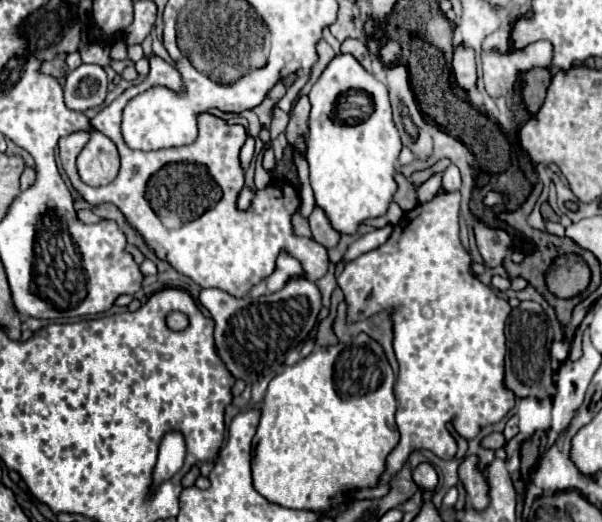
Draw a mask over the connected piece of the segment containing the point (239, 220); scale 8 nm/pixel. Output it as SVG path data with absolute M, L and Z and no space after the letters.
M150 55L148 61L150 73L146 79L126 89L92 119L92 125L112 139L120 153L120 171L110 185L90 187L76 171L76 157L82 151L82 145L86 145L84 131L66 135L58 141L62 167L74 189L90 205L114 203L142 233L160 259L168 259L180 275L190 277L202 289L216 287L234 297L248 297L250 289L258 281L272 275L276 269L276 257L284 249L302 263L304 275L310 275L310 281L324 277L328 271L326 249L314 239L294 235L292 229L292 215L300 211L298 189L286 181L272 181L266 189L256 191L248 211L240 211L236 207L238 193L244 187L244 171L238 159L246 141L242 125L228 125L210 113L202 113L200 135L192 145L160 151L132 151L124 143L120 133L122 109L134 95L154 85L166 85L174 91L182 89L182 79L174 65L166 63L158 55Z

